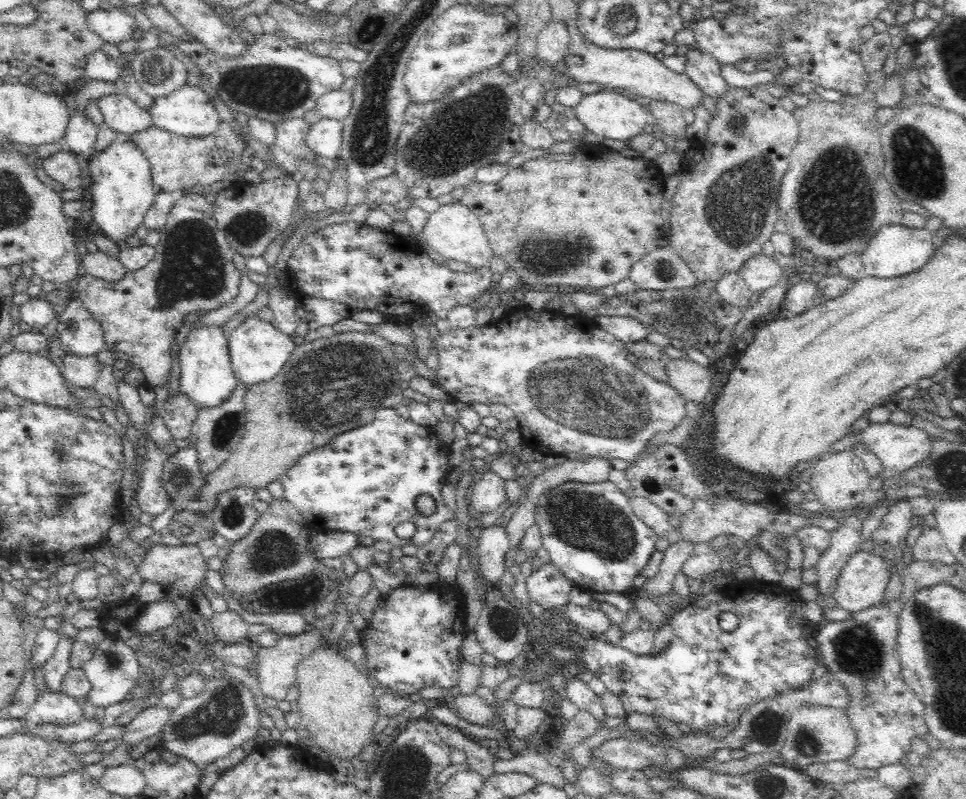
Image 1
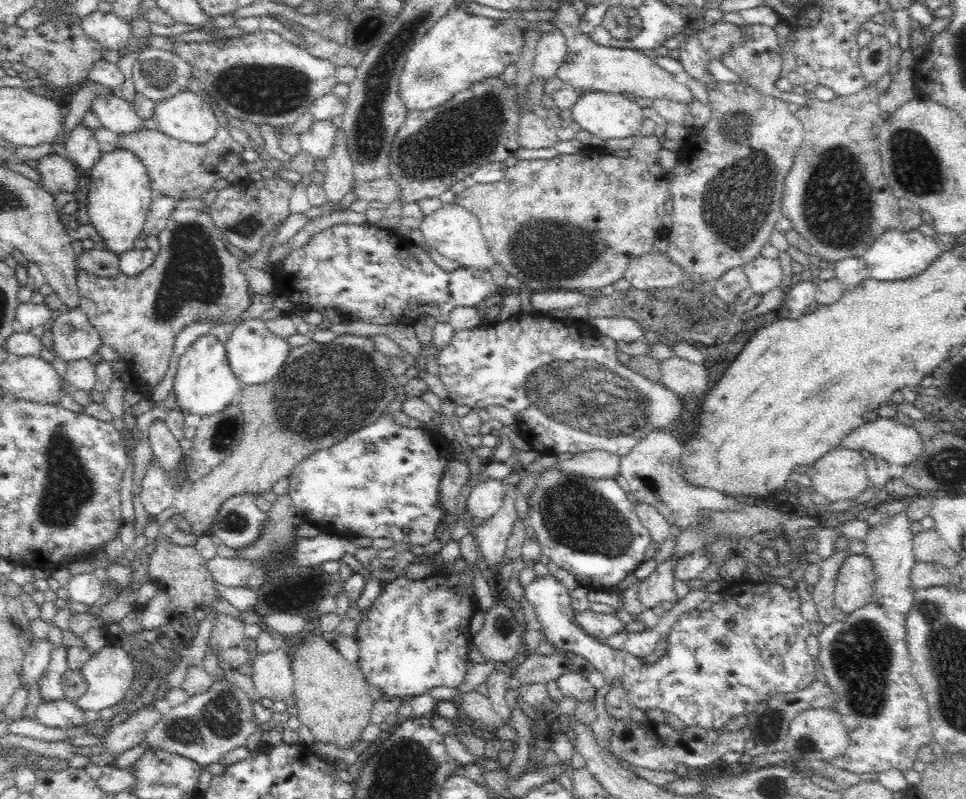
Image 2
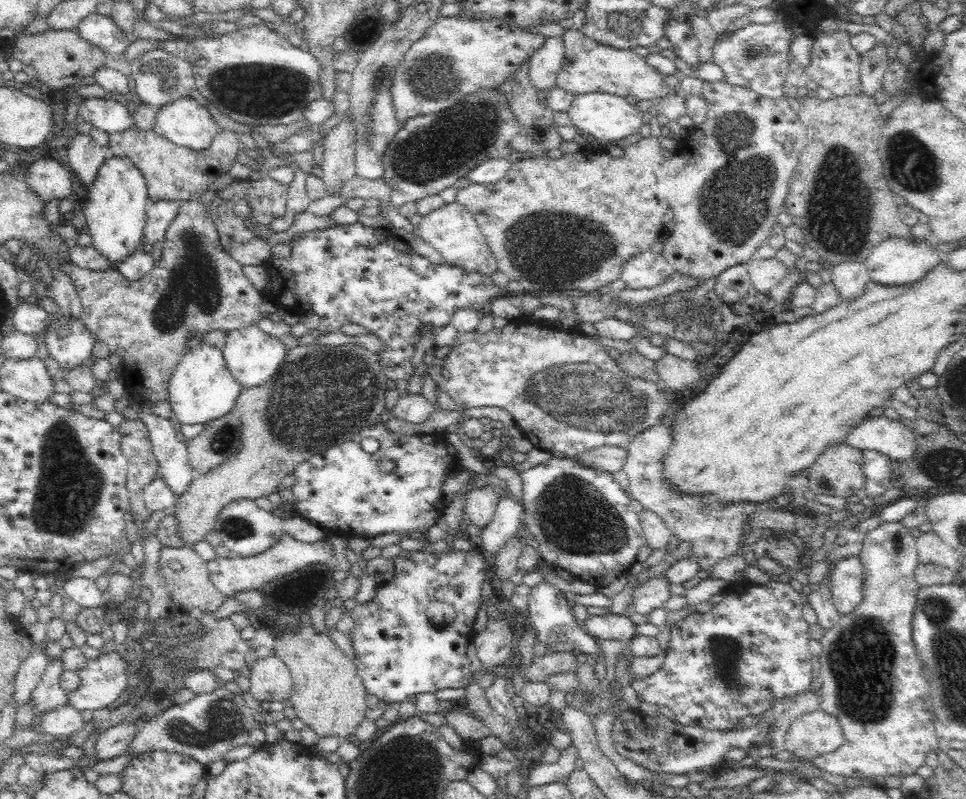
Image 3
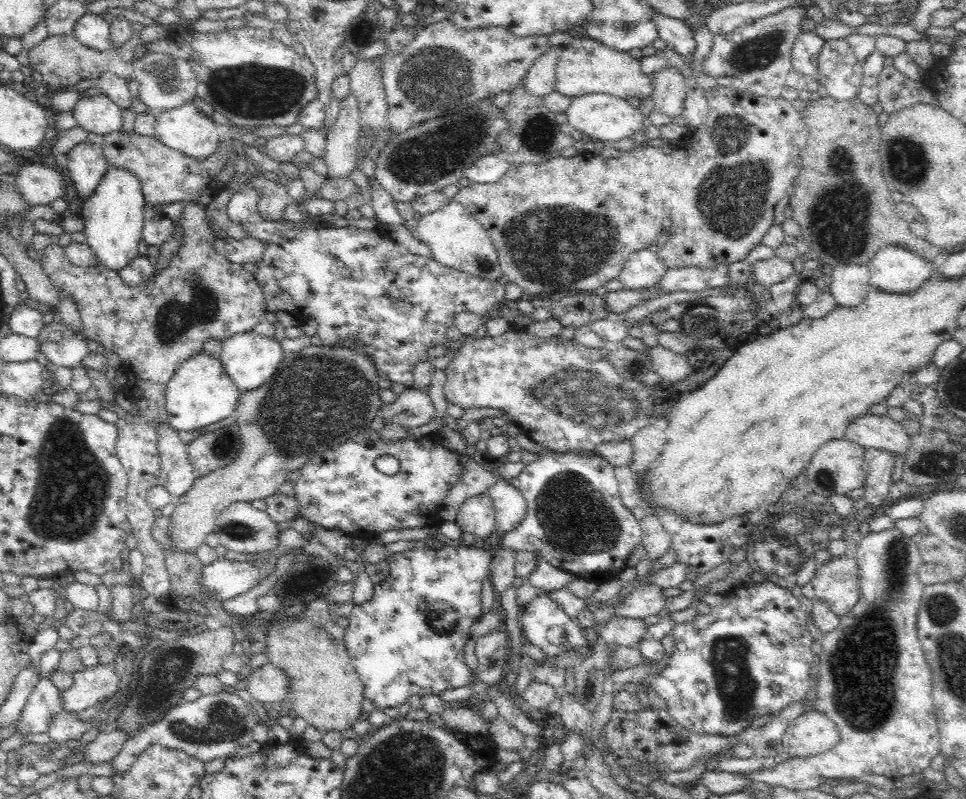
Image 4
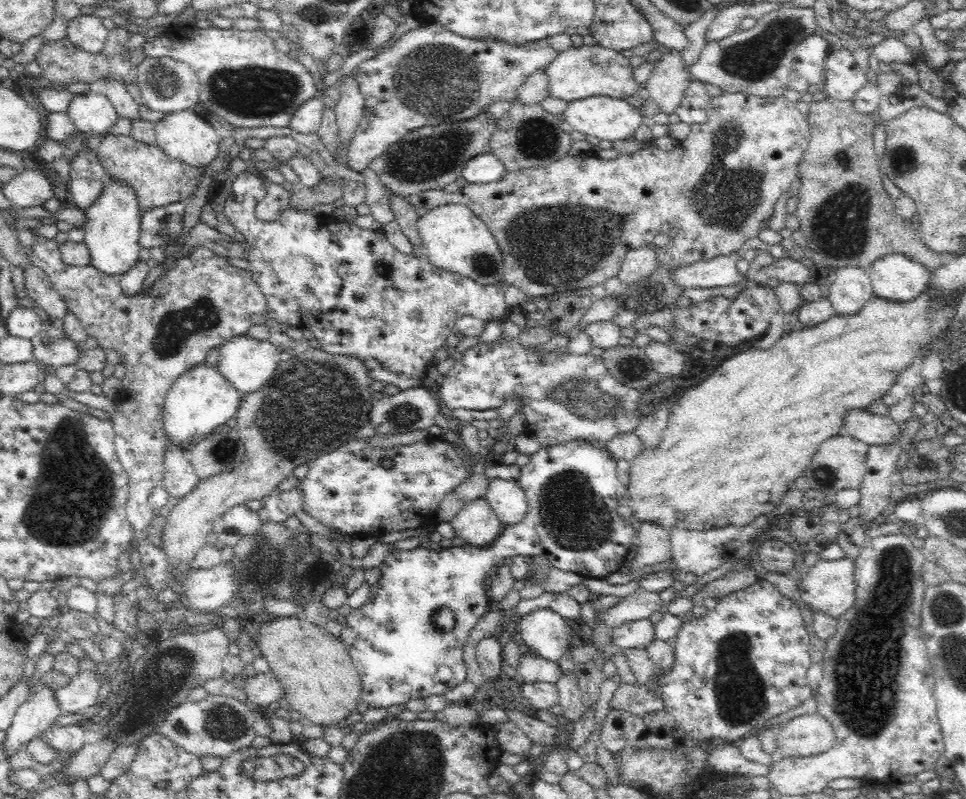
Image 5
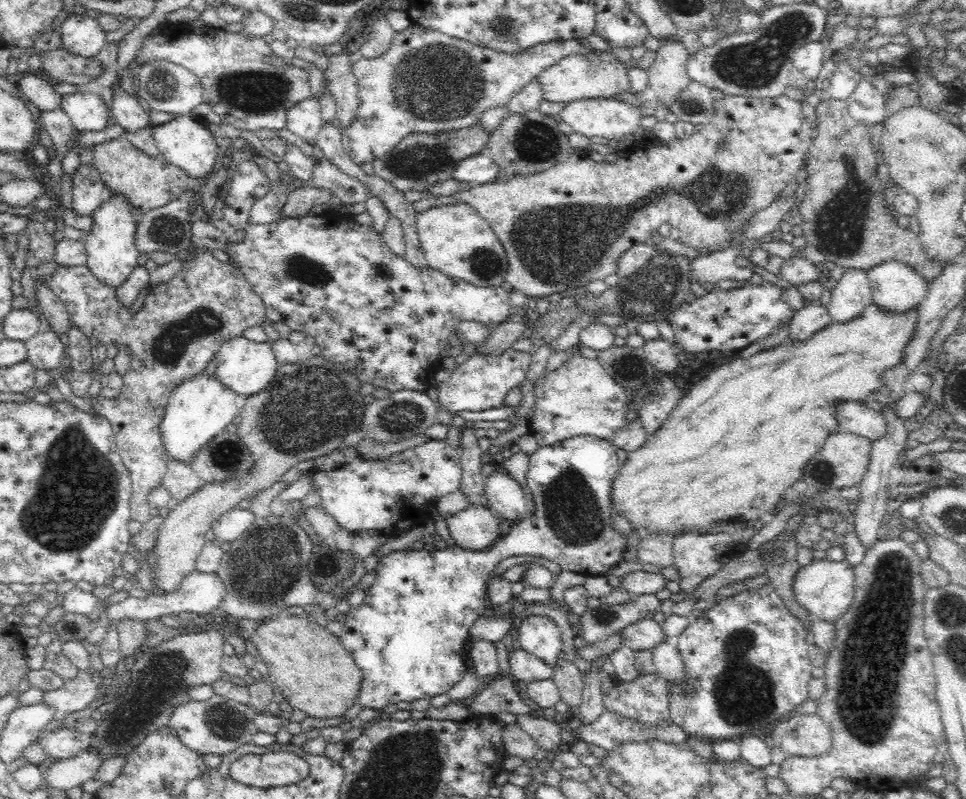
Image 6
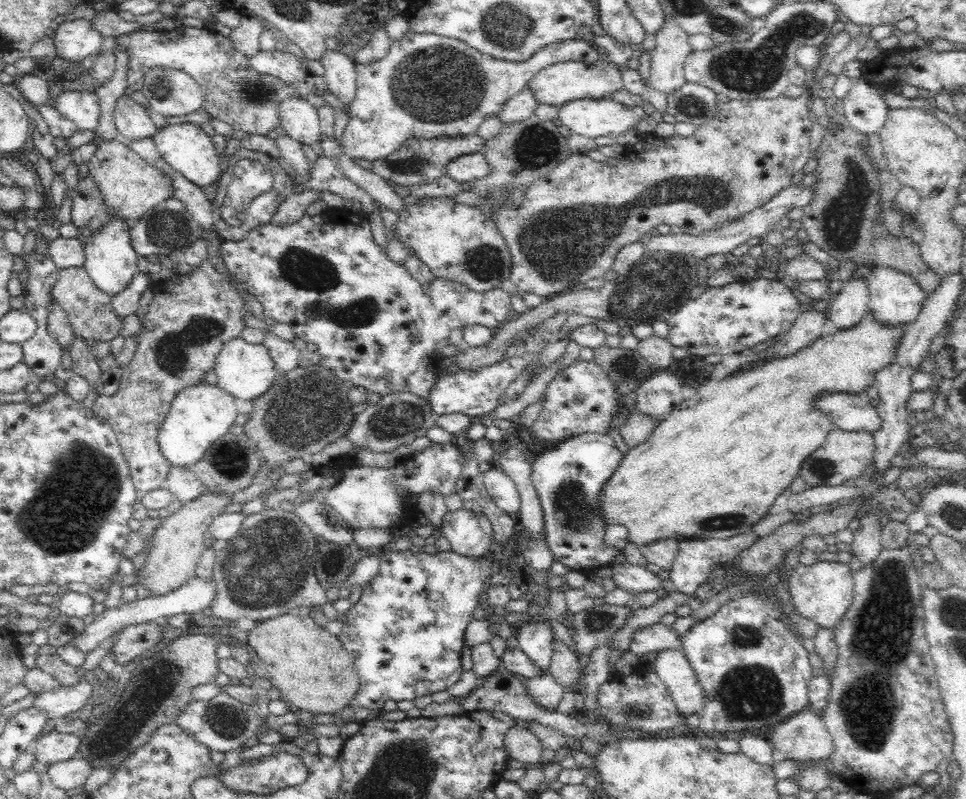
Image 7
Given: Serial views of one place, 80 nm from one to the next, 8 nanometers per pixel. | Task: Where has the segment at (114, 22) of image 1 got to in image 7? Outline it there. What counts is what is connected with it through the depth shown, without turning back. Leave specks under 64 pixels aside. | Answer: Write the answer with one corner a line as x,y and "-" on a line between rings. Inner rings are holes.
86,18
65,19
53,32
57,56
70,62
81,61
86,56
100,52
102,33

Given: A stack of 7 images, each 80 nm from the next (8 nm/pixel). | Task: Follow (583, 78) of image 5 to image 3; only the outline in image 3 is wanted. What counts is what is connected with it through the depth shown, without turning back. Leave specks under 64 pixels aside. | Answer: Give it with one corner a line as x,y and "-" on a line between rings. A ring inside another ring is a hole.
564,28
565,42
563,65
557,74
555,86
581,95
590,92
606,92
618,96
636,96
637,100
653,100
666,97
673,90
665,84
664,74
646,62
646,57
631,49
623,52
619,48
600,44
585,37
581,30

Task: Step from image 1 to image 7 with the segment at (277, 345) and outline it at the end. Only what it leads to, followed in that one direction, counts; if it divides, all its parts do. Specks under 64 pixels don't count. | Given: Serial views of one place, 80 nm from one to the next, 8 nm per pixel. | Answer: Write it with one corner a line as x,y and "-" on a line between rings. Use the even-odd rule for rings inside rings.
241,337
230,340
223,345
214,364
214,372
218,376
218,387
222,388
234,399
254,401
263,396
272,387
277,373
274,361
264,344
249,344

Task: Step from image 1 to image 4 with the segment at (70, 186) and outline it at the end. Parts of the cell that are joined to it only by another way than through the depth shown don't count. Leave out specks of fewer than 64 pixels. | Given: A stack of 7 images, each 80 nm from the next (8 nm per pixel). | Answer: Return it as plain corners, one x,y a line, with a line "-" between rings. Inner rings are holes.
40,162
26,164
15,171
17,191
33,206
50,204
66,195
66,172
58,166

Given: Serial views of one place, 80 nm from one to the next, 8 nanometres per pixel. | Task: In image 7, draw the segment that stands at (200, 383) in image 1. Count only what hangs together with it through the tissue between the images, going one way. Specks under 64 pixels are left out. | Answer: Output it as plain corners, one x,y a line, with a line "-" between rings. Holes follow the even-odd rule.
203,381
201,384
181,389
159,428
157,441
161,453
171,466
192,468
202,459
210,444
227,433
237,414
234,397
224,392
218,384
210,385

